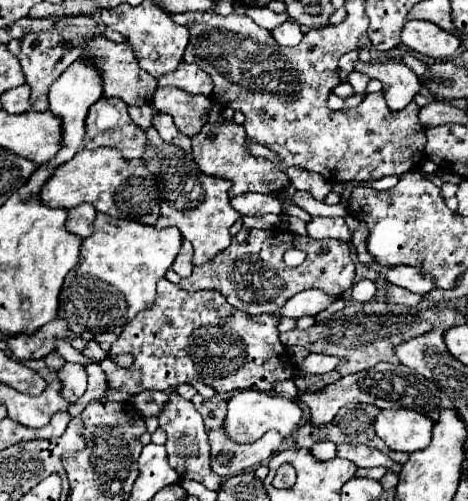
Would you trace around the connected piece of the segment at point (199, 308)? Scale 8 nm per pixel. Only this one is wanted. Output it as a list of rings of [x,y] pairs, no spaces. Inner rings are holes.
[[[161,279],[157,283],[157,299],[151,309],[139,313],[131,323],[127,323],[125,331],[119,335],[119,339],[113,343],[109,357],[103,359],[101,369],[107,377],[107,391],[99,399],[105,401],[129,401],[139,391],[155,389],[155,391],[171,391],[183,383],[191,383],[199,379],[201,383],[213,387],[217,393],[229,393],[229,391],[243,391],[243,389],[257,389],[257,391],[271,391],[277,381],[293,379],[295,367],[287,359],[287,353],[279,341],[277,331],[279,317],[275,315],[247,315],[243,311],[237,311],[231,307],[223,295],[217,291],[197,291],[187,293],[179,285]],[[121,353],[133,355],[133,365],[123,369],[115,363],[115,357]]]

